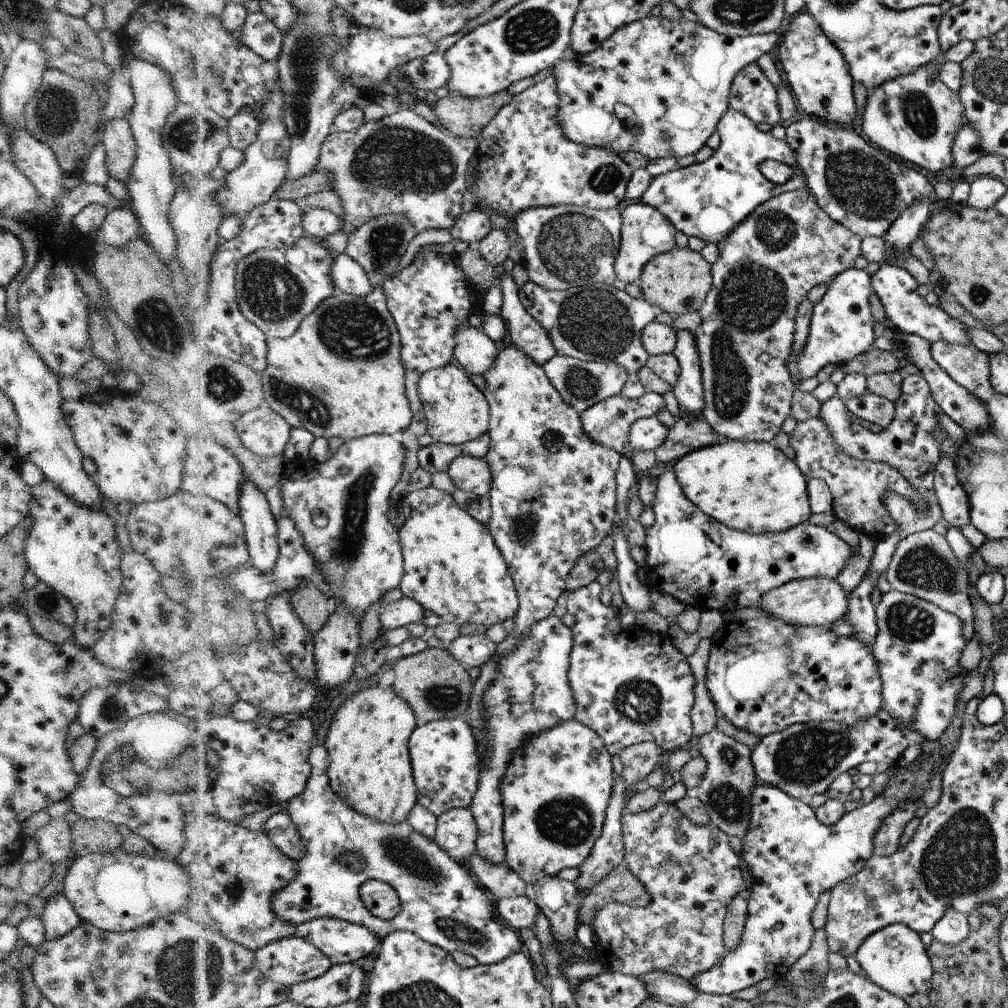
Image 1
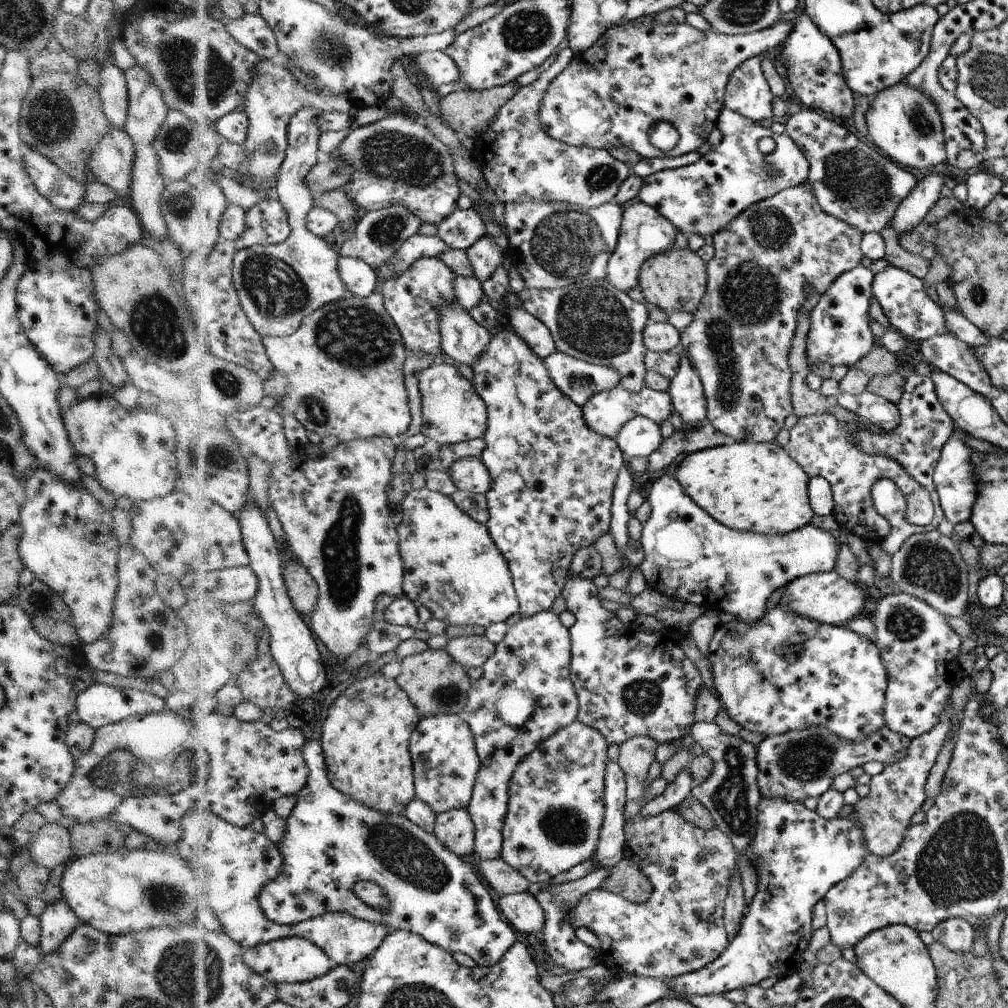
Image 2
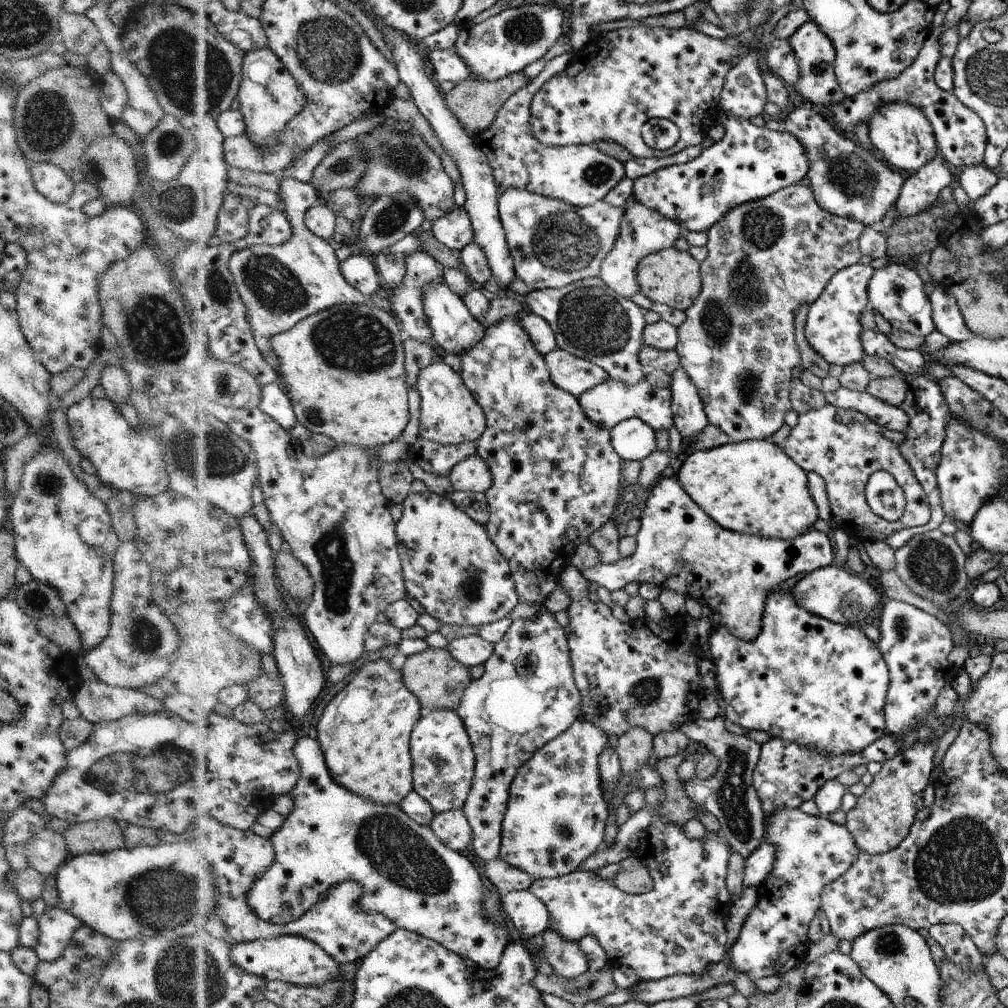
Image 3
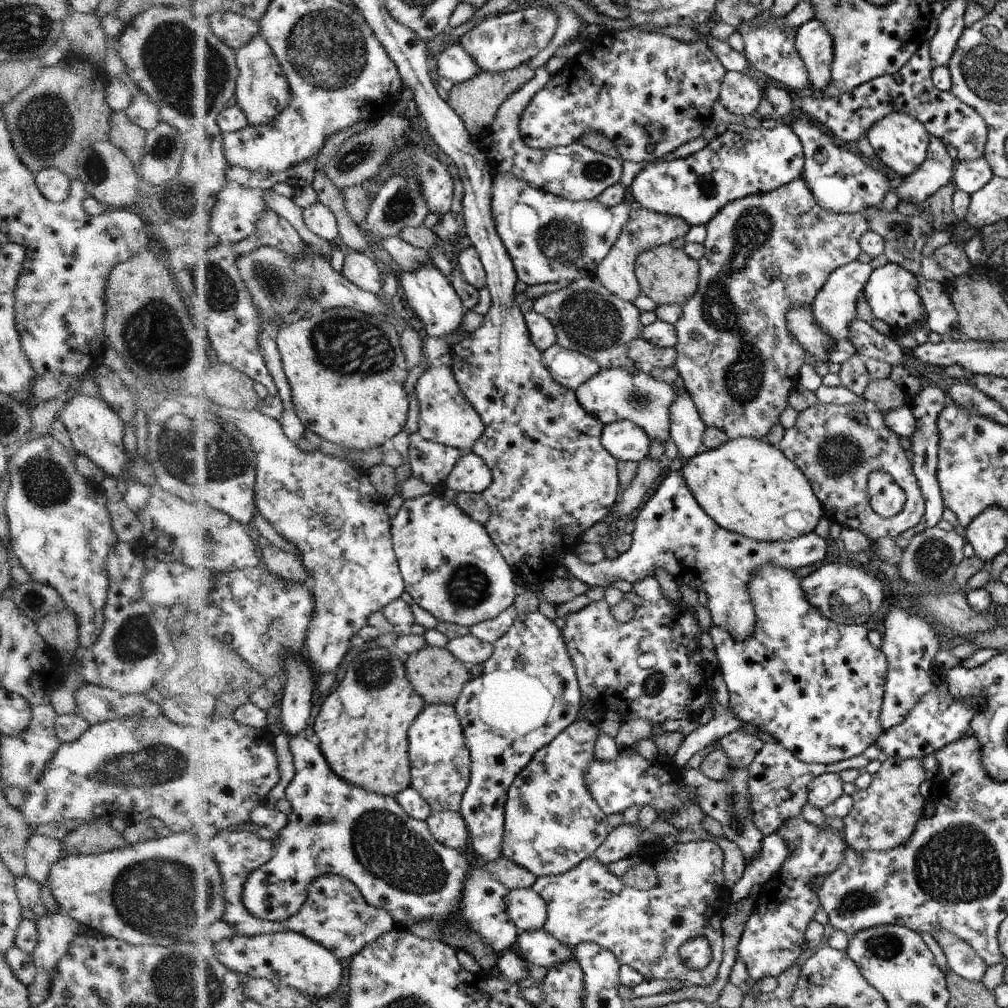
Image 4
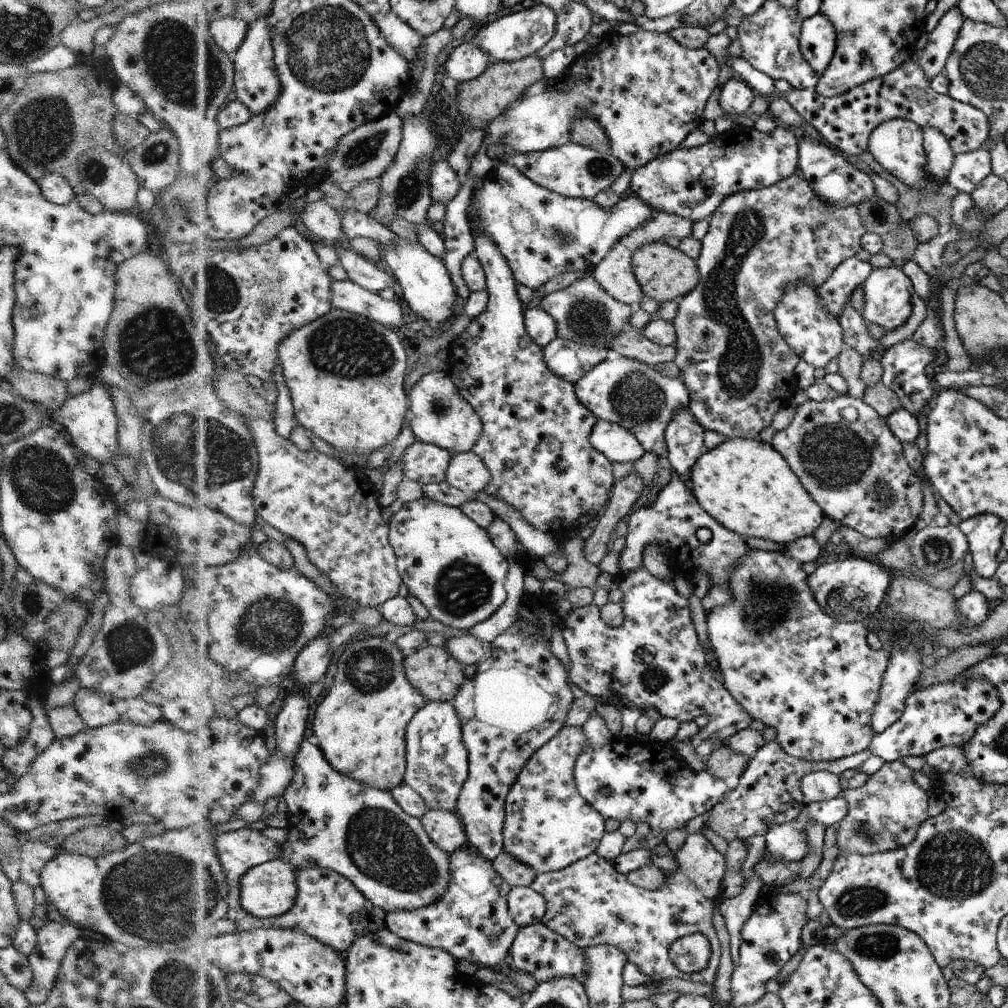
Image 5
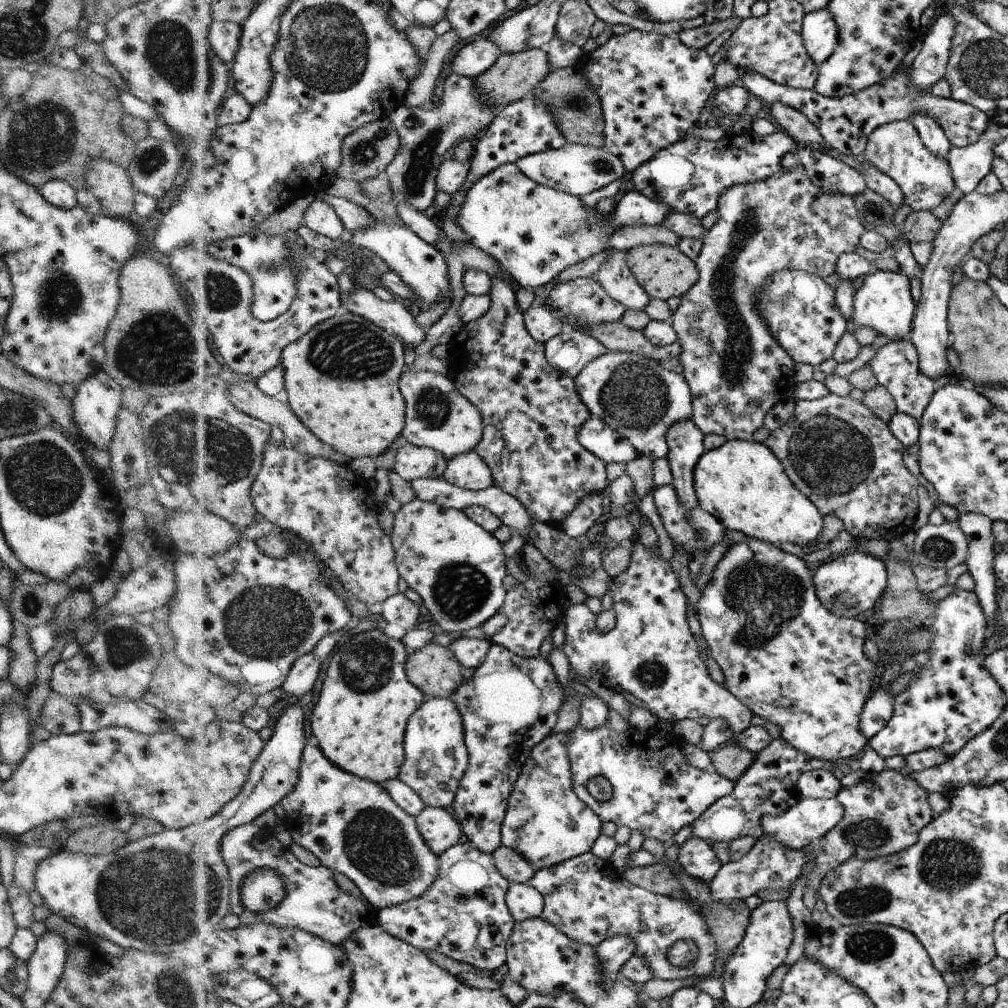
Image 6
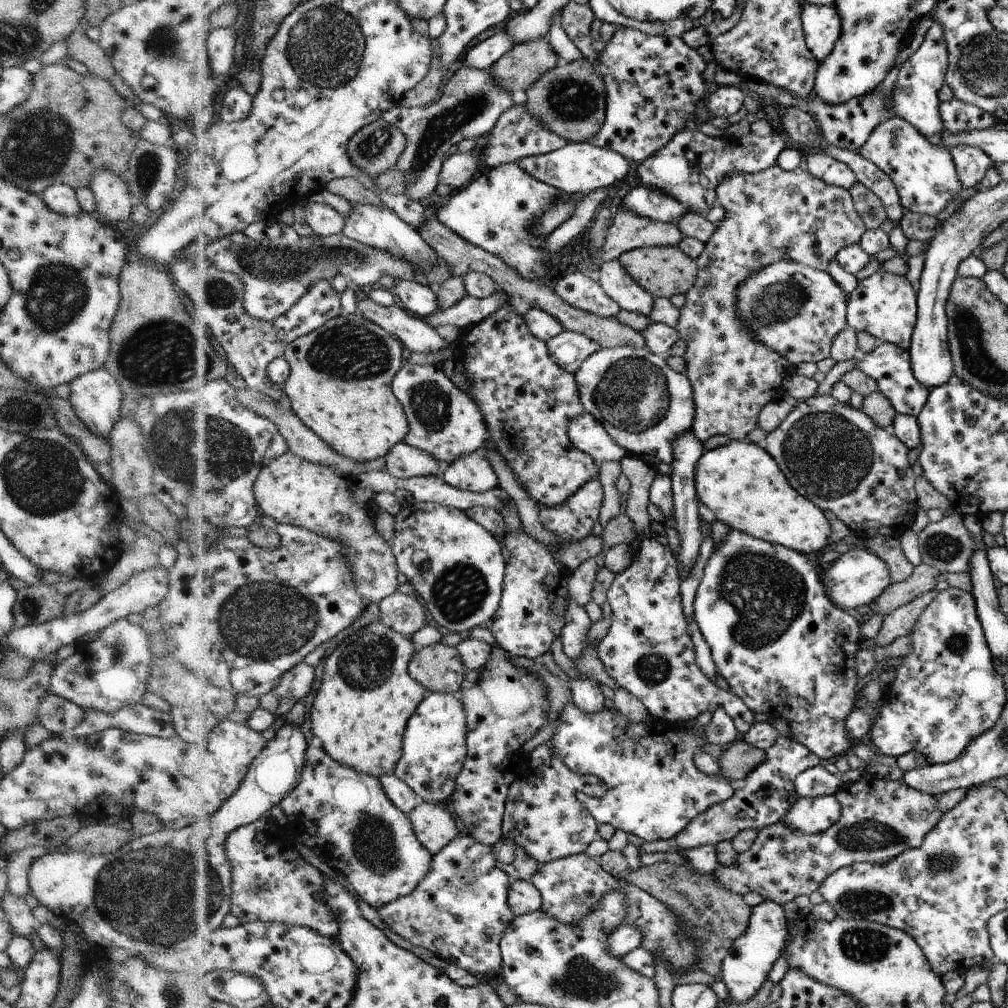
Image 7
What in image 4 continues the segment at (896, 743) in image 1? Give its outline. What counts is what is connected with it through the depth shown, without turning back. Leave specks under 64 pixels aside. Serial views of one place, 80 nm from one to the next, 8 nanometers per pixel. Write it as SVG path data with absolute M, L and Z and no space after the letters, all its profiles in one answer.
M778 741L763 744L760 752L754 758L747 771L748 790L751 794L750 808L754 813L755 825L762 831L764 836L776 833L777 830L788 820L800 815L801 808L806 804L811 790L812 782L820 778L824 773L840 774L848 769L866 767L872 760L884 762L888 758L887 752L878 745L870 745L864 753L851 759L844 759L835 763L807 763L801 760L792 751Z

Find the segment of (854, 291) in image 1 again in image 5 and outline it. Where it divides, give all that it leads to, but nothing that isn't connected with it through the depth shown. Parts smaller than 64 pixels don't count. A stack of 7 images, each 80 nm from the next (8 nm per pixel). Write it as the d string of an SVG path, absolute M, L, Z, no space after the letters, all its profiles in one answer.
M850 257L835 269L830 278L818 288L826 308L838 320L844 307L850 303L852 292L866 281L873 272L868 261L862 262L858 258Z

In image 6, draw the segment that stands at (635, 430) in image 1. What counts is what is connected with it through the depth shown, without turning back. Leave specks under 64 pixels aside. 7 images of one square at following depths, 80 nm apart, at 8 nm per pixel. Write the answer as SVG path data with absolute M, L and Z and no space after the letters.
M591 415L578 430L580 446L604 463L622 464L639 457L639 450L602 419Z

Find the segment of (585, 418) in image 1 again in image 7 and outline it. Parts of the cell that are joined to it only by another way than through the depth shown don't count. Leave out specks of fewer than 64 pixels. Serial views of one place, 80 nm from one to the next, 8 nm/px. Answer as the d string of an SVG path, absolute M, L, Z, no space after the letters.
M620 346L612 349L601 349L594 352L592 356L588 356L587 361L582 362L580 368L575 373L575 382L579 388L579 398L582 400L583 407L589 414L595 416L603 427L606 428L611 438L615 440L619 446L624 447L624 450L628 450L628 457L634 456L638 460L642 460L644 464L657 469L658 464L672 464L674 462L674 453L676 452L676 440L682 436L682 434L688 434L688 430L692 430L692 426L695 422L695 402L694 402L694 388L692 387L691 380L687 378L685 374L672 370L670 364L667 363L666 358L653 354L647 348L633 348L630 346Z

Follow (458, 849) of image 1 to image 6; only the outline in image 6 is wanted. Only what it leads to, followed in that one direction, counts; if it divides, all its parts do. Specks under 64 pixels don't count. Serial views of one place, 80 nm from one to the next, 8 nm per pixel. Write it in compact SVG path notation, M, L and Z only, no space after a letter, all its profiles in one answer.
M427 807L416 822L432 850L438 855L445 854L452 846L463 840L462 824L450 809Z

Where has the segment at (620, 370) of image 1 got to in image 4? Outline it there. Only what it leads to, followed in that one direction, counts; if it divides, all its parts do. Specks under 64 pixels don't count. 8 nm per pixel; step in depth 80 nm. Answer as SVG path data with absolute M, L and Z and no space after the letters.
M558 342L543 351L543 362L557 383L575 391L583 382L601 371L599 364L580 354L564 348Z

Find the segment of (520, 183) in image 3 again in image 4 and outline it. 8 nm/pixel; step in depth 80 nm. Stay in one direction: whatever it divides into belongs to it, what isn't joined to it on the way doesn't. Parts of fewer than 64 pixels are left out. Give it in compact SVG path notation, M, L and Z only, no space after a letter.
M545 66L535 70L535 76L522 88L512 93L502 108L494 124L485 132L477 135L475 144L484 154L491 166L496 166L498 175L509 175L530 186L547 193L568 199L572 202L596 200L608 186L622 180L623 159L593 151L584 143L572 143L570 146L560 146L549 149L536 149L527 145L520 130L523 110L529 105L534 95L550 80L551 74Z

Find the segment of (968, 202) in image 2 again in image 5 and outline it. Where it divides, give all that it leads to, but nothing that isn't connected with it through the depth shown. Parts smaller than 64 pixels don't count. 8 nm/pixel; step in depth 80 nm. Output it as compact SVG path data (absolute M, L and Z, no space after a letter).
M989 138L974 152L955 155L947 181L953 184L958 192L970 195L992 173L988 142L990 142Z

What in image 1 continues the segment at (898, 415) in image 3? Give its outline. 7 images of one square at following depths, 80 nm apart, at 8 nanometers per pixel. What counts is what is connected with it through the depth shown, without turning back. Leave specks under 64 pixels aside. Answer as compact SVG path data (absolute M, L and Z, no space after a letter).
M866 393L844 401L850 414L885 429L895 418L895 403L883 396Z

